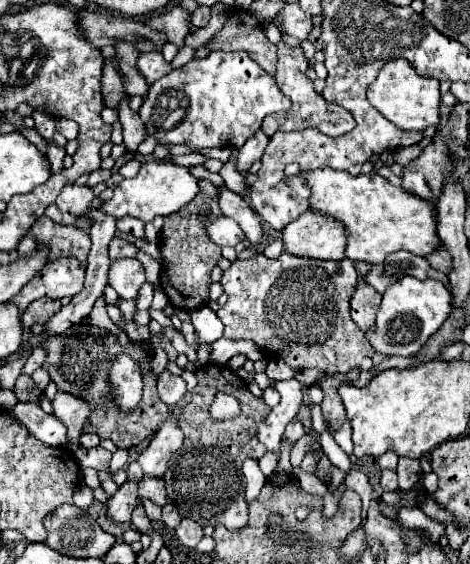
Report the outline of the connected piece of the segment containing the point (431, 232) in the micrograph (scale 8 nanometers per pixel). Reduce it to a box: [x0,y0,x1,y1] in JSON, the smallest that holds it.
[285,163,439,263]

